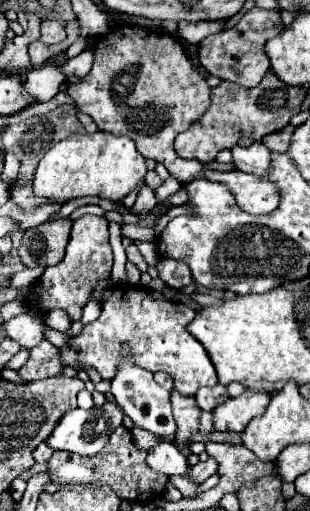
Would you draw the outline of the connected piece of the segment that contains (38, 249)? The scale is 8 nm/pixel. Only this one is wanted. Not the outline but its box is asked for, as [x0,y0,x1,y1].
[18,220,72,268]

